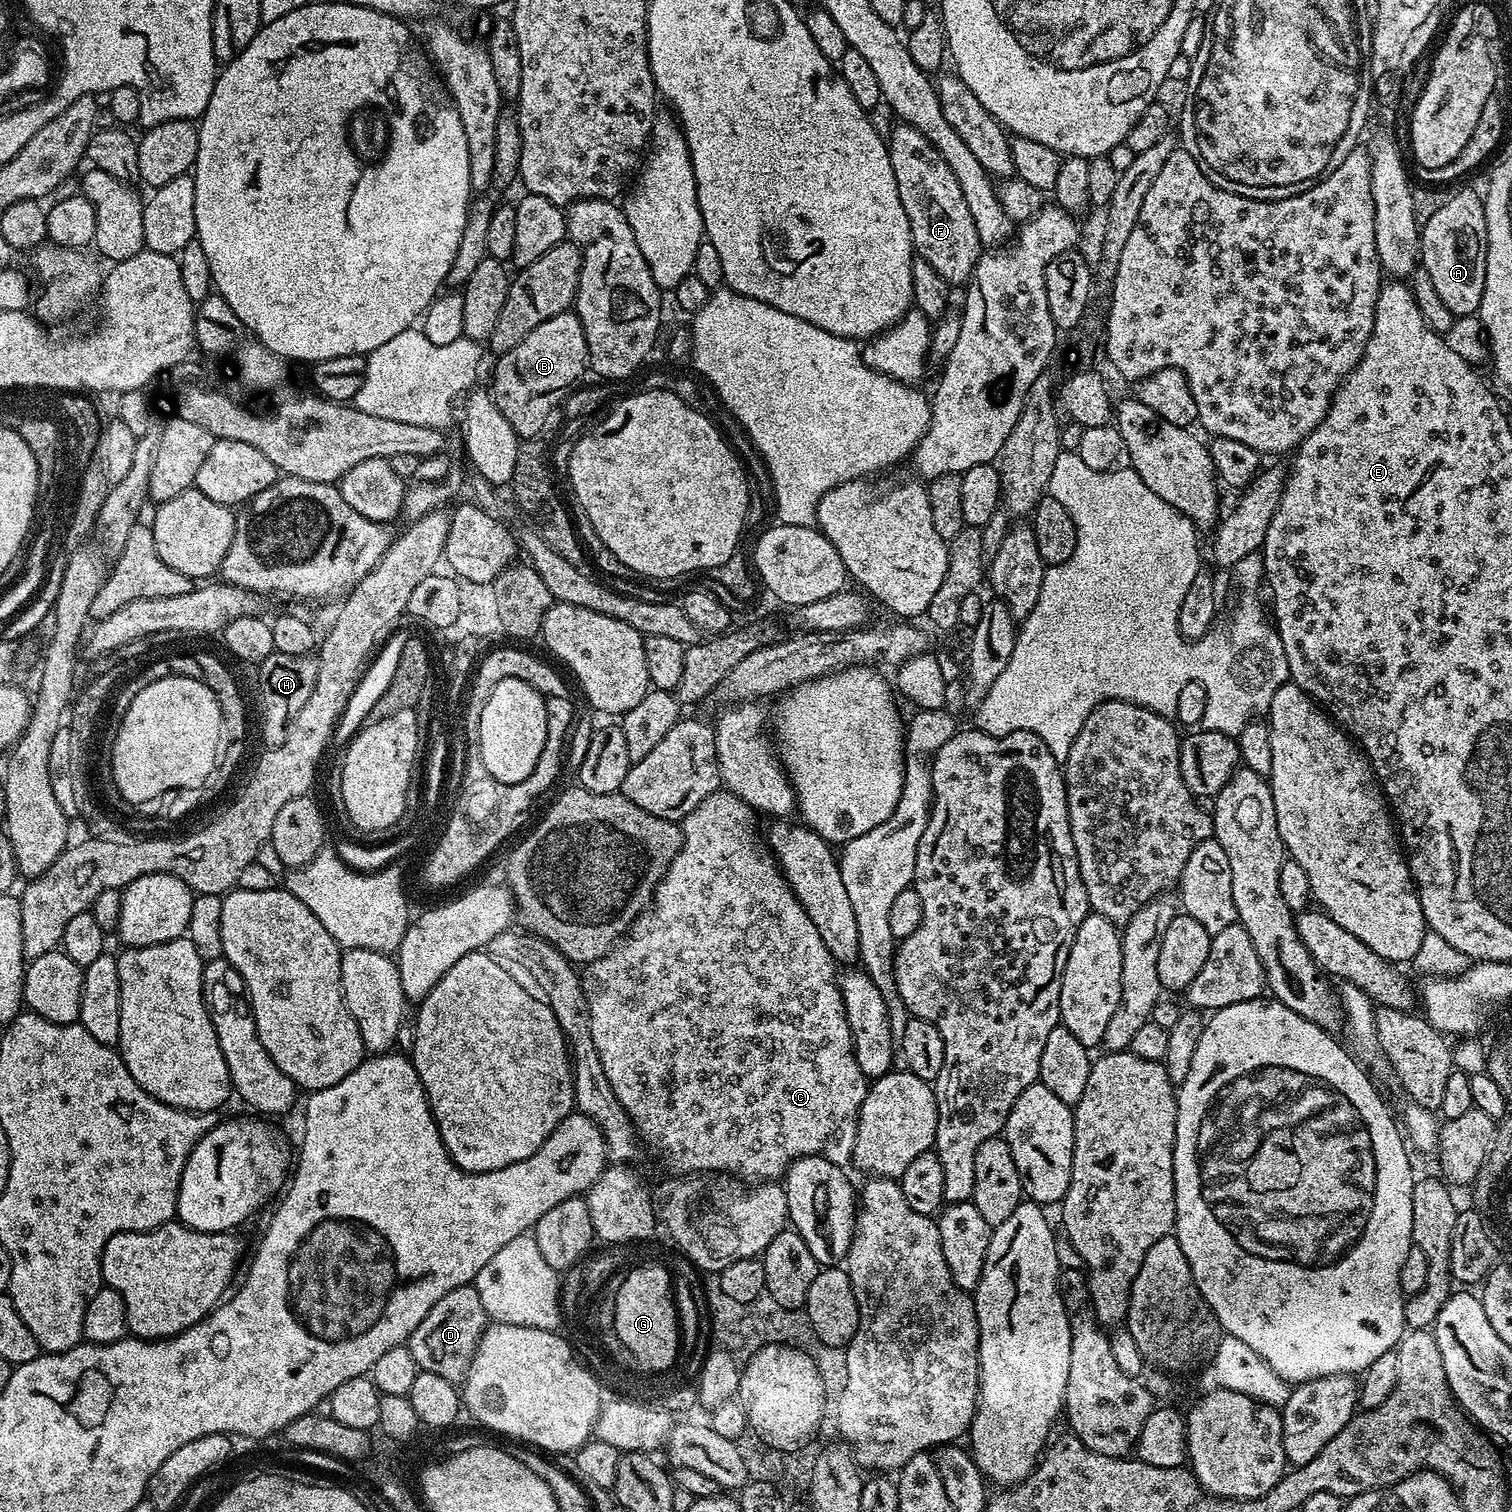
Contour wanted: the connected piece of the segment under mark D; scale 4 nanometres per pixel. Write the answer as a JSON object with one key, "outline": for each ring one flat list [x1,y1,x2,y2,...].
{"outline":[[475,1286,450,1290,446,1298,438,1298,434,1310,418,1322,418,1326,406,1341,410,1354,414,1354,414,1362,420,1371,430,1374,439,1374,446,1378,446,1382,460,1386,463,1385,470,1364,476,1353,478,1342,482,1338,490,1318,482,1306,482,1298,478,1298]]}

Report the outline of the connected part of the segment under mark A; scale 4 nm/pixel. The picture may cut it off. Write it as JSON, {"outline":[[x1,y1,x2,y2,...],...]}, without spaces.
{"outline":[[1455,192,1449,195,1446,206,1442,206,1442,210,1437,210,1424,223,1420,229,1420,262,1419,267,1426,270,1426,274,1430,274,1430,282,1434,282,1434,290,1438,290,1439,297,1442,298,1443,305,1446,310,1452,312,1453,317,1458,316,1474,316,1480,311,1480,303,1482,302,1482,294,1484,293,1484,283,1486,282,1486,254,1488,253,1488,231,1486,230,1486,214,1484,213,1484,201,1481,193,1476,192]]}

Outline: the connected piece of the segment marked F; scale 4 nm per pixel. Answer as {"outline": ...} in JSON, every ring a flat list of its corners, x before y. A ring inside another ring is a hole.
{"outline":[[897,123,886,136,890,166,894,166,894,182,898,182,898,198,902,198,902,206,906,210,906,218,910,222,912,247,915,255,921,260,930,262,942,278,950,286,967,285,972,278,972,272,980,260,982,245,978,238,978,230,974,226,974,218,970,218,970,210,966,207,966,198,962,198,962,186,958,186,958,178,954,178,954,170,946,166,946,158,938,154,934,146,912,124]]}

